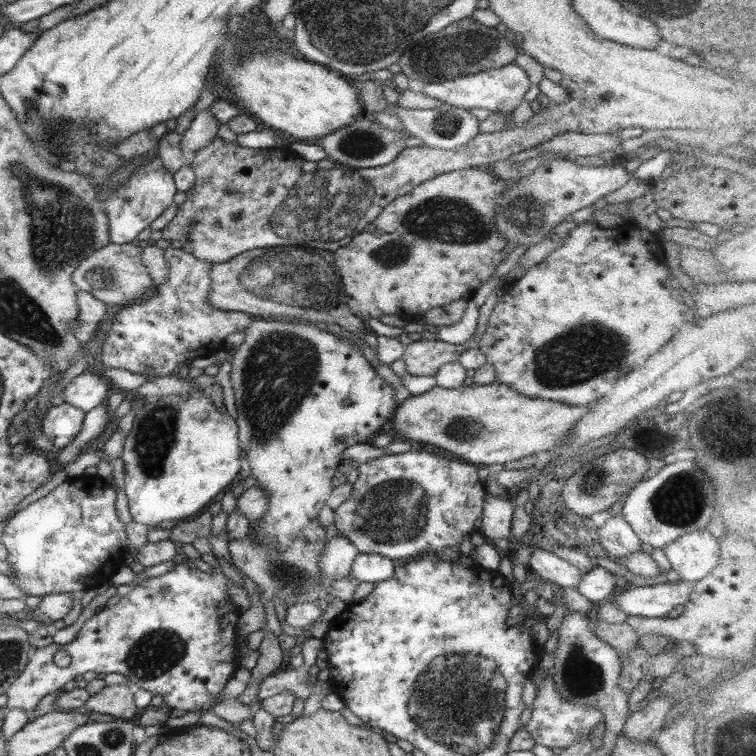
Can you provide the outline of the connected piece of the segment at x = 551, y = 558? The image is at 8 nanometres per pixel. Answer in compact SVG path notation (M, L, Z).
M534 549L528 569L532 576L562 589L576 589L584 577L576 566L544 549Z

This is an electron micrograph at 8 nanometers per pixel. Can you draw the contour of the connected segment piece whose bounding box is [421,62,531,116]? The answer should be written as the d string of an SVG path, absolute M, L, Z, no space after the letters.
M512 63L502 68L484 70L476 74L461 76L456 80L444 81L442 83L429 83L421 88L421 92L440 100L442 104L472 110L472 108L482 108L494 113L502 112L512 114L520 104L524 103L524 95L530 88L530 80L526 71L516 63Z

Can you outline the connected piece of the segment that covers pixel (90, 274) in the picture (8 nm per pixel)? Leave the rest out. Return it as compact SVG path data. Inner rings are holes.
M111 242L83 260L74 271L72 280L79 290L90 293L107 305L128 305L135 300L138 301L146 292L152 290L152 286L156 285L149 275L148 267L142 262L142 251L142 247L132 243Z

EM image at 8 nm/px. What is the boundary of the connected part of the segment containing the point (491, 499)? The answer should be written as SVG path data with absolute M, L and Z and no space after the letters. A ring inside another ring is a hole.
M487 492L477 531L487 541L509 537L515 507L512 497L496 496Z

